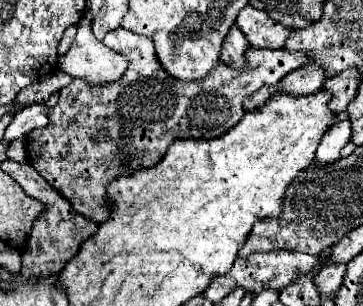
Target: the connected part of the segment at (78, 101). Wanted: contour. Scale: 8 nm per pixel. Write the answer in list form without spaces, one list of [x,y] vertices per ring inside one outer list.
[[[116,28],[102,42],[128,60],[128,68],[124,76],[120,76],[120,80],[116,80],[114,84],[98,84],[96,88],[92,88],[92,84],[84,84],[84,80],[74,78],[66,88],[60,90],[60,100],[50,110],[50,124],[40,130],[32,130],[24,138],[28,160],[38,170],[38,174],[52,188],[56,188],[78,214],[94,220],[96,224],[104,222],[110,212],[108,210],[110,200],[106,188],[114,178],[130,176],[132,172],[154,166],[166,154],[166,146],[170,146],[170,142],[176,138],[208,140],[226,134],[244,116],[242,102],[246,96],[260,90],[262,86],[272,86],[280,82],[288,72],[308,62],[302,52],[248,46],[248,52],[244,54],[244,68],[228,68],[228,64],[220,62],[208,76],[204,76],[204,80],[184,82],[164,72],[162,64],[156,60],[156,50],[152,40],[148,40],[148,36],[140,36],[136,32]]]

